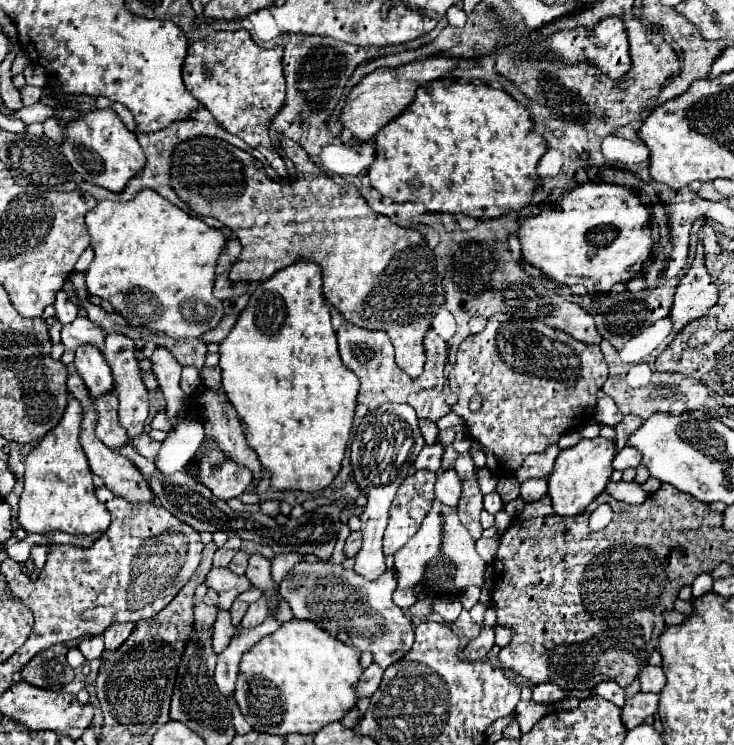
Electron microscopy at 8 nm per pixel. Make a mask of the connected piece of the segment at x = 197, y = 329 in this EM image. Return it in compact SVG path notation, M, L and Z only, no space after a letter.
M143 189L133 201L115 203L99 201L85 217L95 259L85 273L85 283L91 295L107 299L113 309L127 319L131 327L147 327L167 333L171 339L193 339L215 329L223 317L223 305L213 295L215 265L225 249L227 237L223 231L209 227L199 217L191 217L177 205L151 189Z

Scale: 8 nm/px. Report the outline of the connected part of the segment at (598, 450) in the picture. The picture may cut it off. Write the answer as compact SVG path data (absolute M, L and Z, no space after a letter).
M601 435L595 439L581 439L577 445L561 451L549 475L549 495L553 499L555 513L561 517L575 517L583 513L589 503L605 491L605 485L609 483L609 477L613 473L613 459L615 443Z

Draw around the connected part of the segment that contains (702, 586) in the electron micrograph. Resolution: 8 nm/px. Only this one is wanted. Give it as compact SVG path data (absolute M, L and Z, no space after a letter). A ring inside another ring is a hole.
M699 575L699 579L695 579L691 589L693 589L693 597L701 597L705 593L711 593L713 591L713 579L711 579L711 575Z

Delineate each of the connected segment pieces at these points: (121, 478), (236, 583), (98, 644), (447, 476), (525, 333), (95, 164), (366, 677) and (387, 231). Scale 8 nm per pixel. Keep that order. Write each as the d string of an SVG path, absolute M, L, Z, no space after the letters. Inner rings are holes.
M73 363L67 365L67 371L69 371L69 379L67 379L69 393L75 395L75 399L83 405L83 423L81 423L79 441L81 441L83 451L87 453L91 471L93 471L95 475L99 475L99 477L105 481L105 485L107 485L115 495L119 495L119 497L123 497L123 499L127 499L127 501L131 501L131 503L153 501L153 493L151 493L151 489L149 489L149 485L147 485L147 481L145 481L145 477L139 473L139 469L137 469L127 457L123 457L123 455L111 451L109 447L105 447L105 445L97 439L97 435L95 435L95 405L93 405L93 399L91 399L87 387L85 387L85 383L83 383L81 375L77 373L77 369L75 369Z
M213 567L205 577L205 585L219 593L217 607L221 611L229 611L231 603L251 587L251 581L245 575L231 573L227 567Z
M91 637L91 639L83 639L77 649L83 653L83 657L87 661L93 661L93 659L99 659L101 653L103 653L103 639L101 637Z
M449 469L437 477L435 495L441 503L445 503L449 507L457 505L457 501L461 497L461 479L457 477L457 473L453 469Z
M499 313L489 317L487 327L481 333L469 335L459 345L455 367L449 373L449 387L459 395L459 401L451 407L451 411L463 417L471 437L481 443L487 455L487 469L497 477L505 477L513 475L527 455L543 453L549 445L557 445L563 433L591 423L605 381L607 363L597 345L575 341L565 331L551 329L539 321L525 321ZM475 393L485 397L485 403L479 411L469 409L469 399Z
M97 109L85 113L79 119L63 125L63 131L65 131L65 143L61 145L63 155L87 183L119 193L123 191L123 187L127 187L129 179L139 175L145 167L145 153L137 143L137 137L125 127L125 123L113 109Z
M371 663L371 665L363 671L363 675L361 675L359 683L357 683L359 699L373 695L373 693L377 691L379 683L381 683L381 677L383 677L383 669L381 669L377 663Z
M191 139L181 143L179 157L171 167L171 181L177 195L197 215L221 221L239 237L243 253L231 267L231 281L263 281L297 261L313 261L323 273L325 299L345 321L369 331L387 331L395 347L397 365L411 377L419 375L419 367L425 365L423 333L431 327L445 295L441 275L435 269L435 253L417 229L403 229L389 217L373 213L355 185L337 183L327 175L305 175L287 185L275 183L253 155L221 139Z

